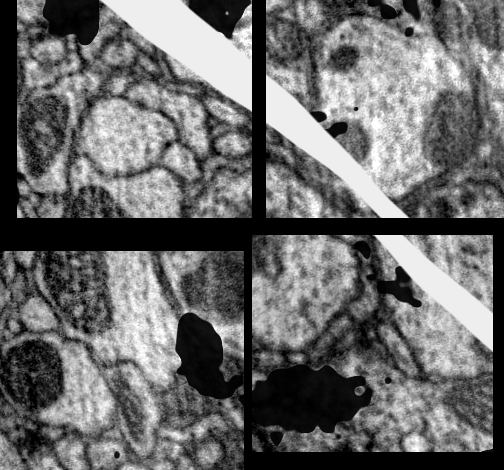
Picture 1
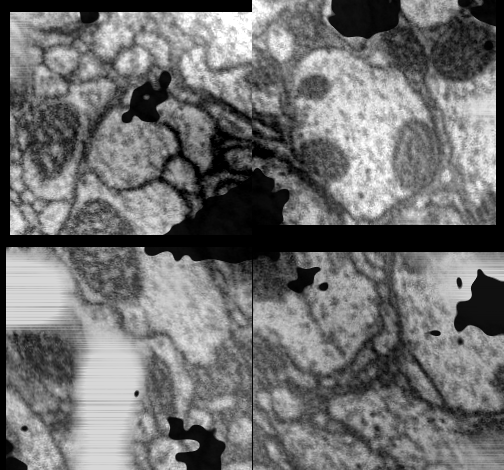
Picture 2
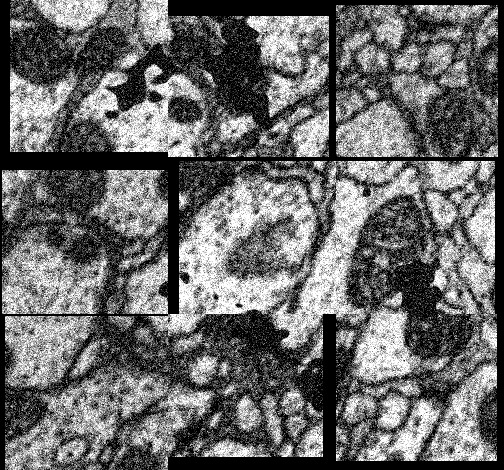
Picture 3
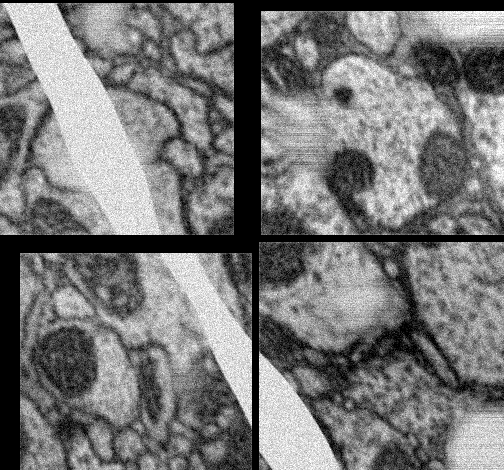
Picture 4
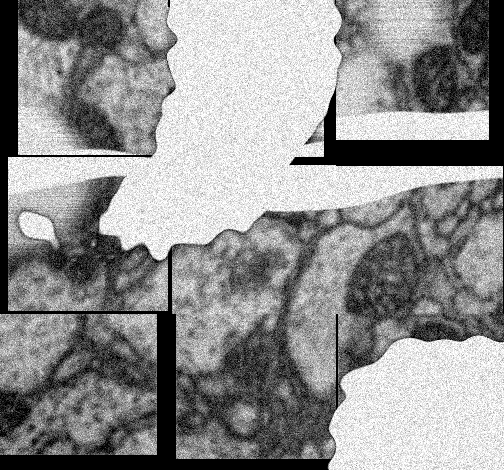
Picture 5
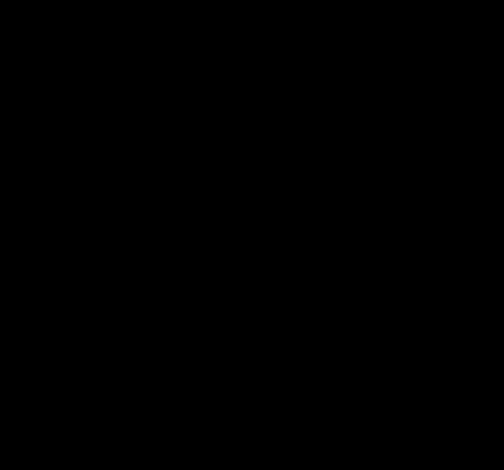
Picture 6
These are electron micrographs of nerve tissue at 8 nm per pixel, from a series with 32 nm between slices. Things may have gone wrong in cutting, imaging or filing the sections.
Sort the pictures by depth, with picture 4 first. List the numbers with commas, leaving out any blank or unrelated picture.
4, 1, 2, 3, 5

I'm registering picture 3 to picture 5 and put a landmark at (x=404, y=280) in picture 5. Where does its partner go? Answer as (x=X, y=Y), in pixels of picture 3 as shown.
(x=409, y=249)

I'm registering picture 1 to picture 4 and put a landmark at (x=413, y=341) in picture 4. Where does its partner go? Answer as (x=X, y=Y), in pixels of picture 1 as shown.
(x=378, y=331)

